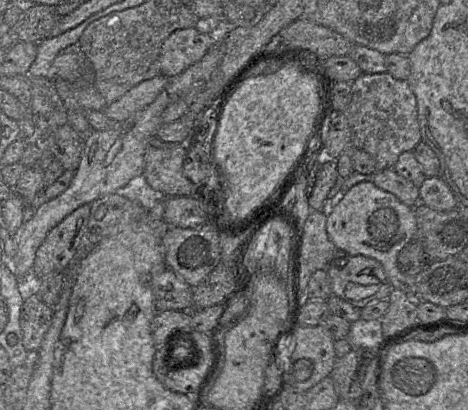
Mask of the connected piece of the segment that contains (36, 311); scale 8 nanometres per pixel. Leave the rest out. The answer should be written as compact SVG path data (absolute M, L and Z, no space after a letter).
M37 295L24 300L20 311L20 327L22 330L22 342L24 348L31 352L39 349L44 335L48 331L53 317L53 307L45 304Z

